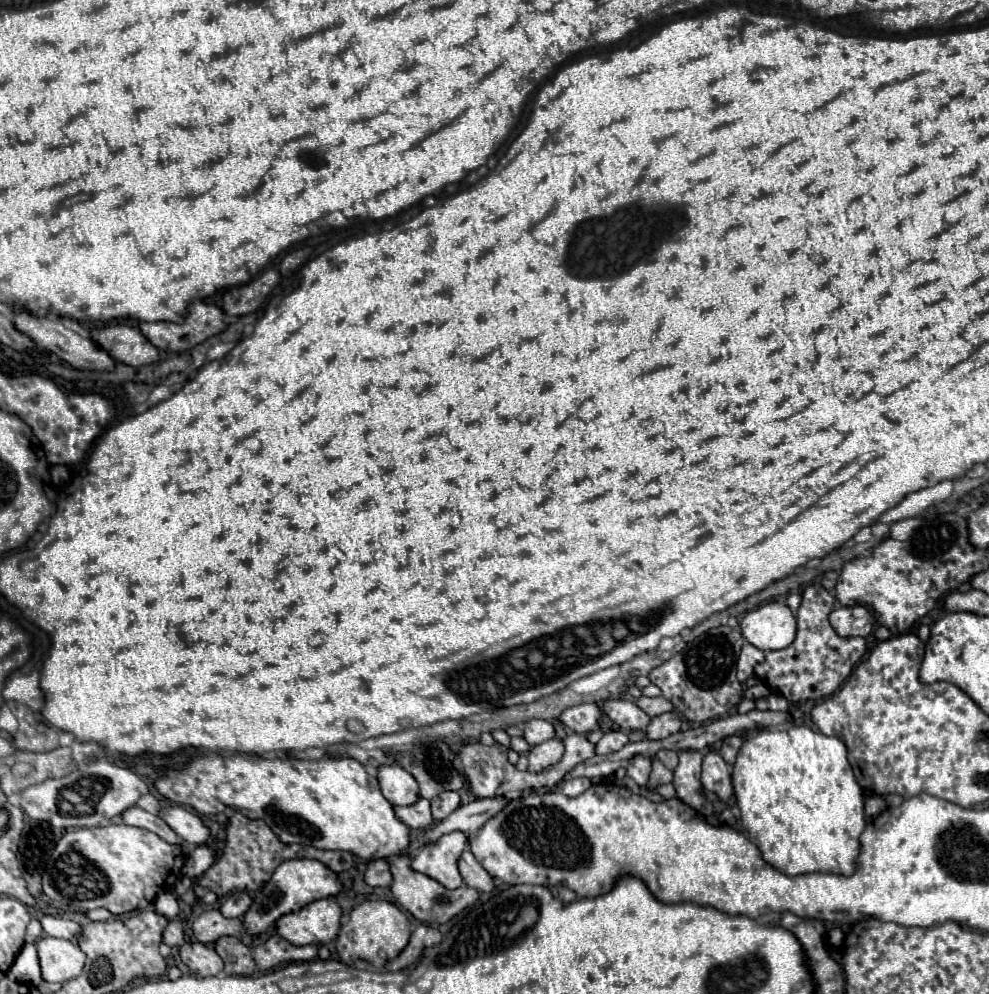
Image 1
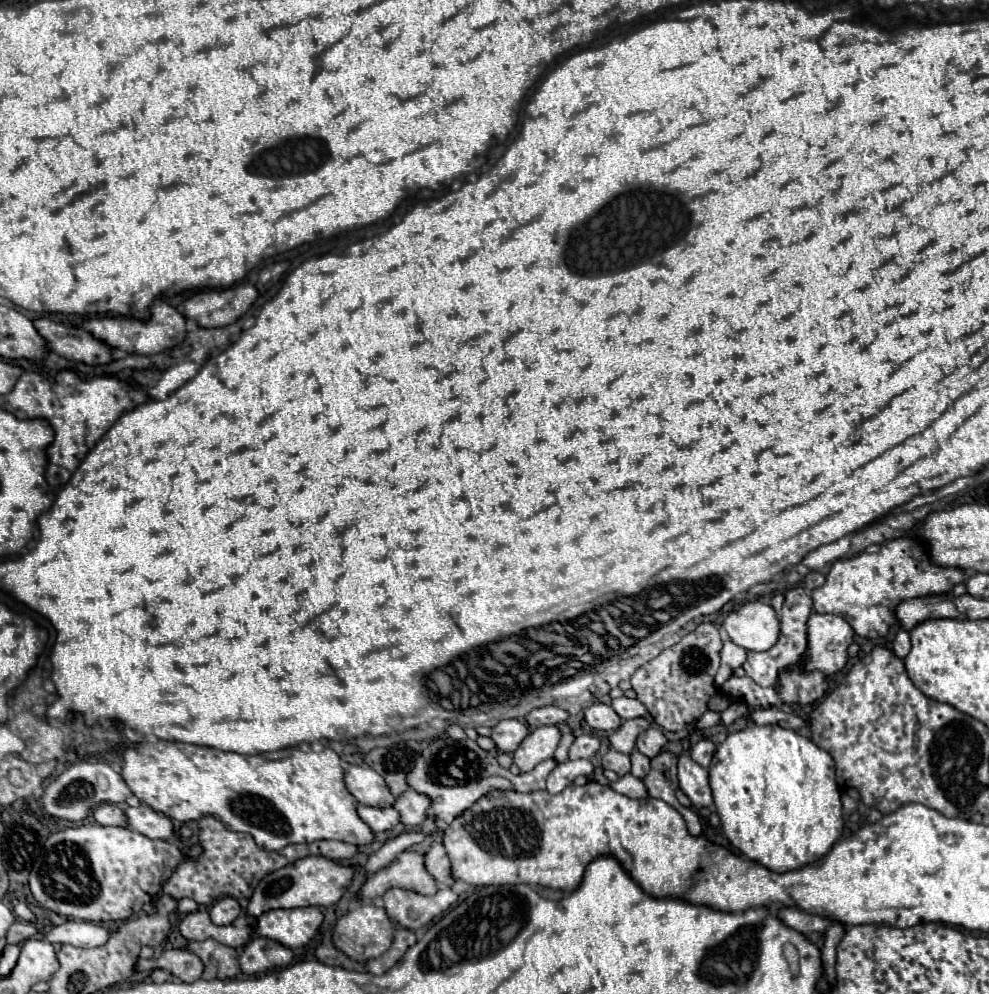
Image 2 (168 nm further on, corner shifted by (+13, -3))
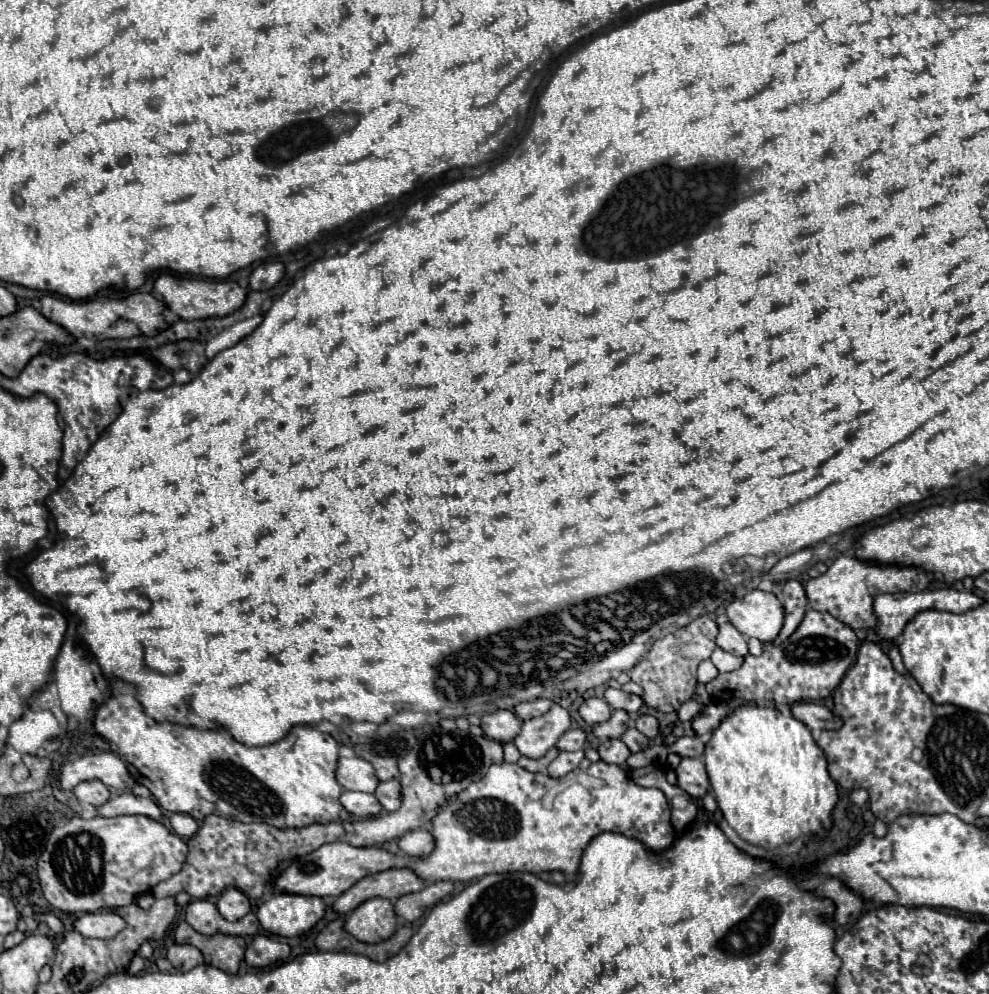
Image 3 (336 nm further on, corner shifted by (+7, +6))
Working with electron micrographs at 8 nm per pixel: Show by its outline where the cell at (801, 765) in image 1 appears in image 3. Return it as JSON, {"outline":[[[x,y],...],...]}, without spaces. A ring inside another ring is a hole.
{"outline":[[[738,707],[720,723],[706,743],[704,761],[718,807],[728,825],[744,841],[764,849],[776,849],[780,845],[790,845],[804,835],[828,835],[832,827],[832,809],[838,803],[838,785],[828,773],[826,753],[818,747],[802,721],[782,715],[778,709]]]}

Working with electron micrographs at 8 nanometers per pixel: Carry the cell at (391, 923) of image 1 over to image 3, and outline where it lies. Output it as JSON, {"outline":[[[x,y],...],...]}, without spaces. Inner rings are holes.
{"outline":[[[372,897],[358,905],[350,917],[346,917],[344,929],[362,943],[386,941],[396,931],[394,905],[388,899]]]}

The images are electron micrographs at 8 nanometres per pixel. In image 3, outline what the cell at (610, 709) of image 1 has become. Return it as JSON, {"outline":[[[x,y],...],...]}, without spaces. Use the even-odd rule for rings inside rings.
{"outline":[[[590,697],[580,705],[580,715],[586,723],[590,725],[598,725],[604,723],[612,717],[612,707],[608,705],[606,699],[598,699],[598,697]]]}

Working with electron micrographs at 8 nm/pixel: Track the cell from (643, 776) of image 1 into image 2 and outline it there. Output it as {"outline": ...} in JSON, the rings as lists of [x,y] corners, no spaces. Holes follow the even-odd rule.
{"outline":[[[608,750],[602,756],[602,768],[604,770],[614,770],[618,776],[626,776],[630,772],[630,758],[628,758],[628,754]]]}

